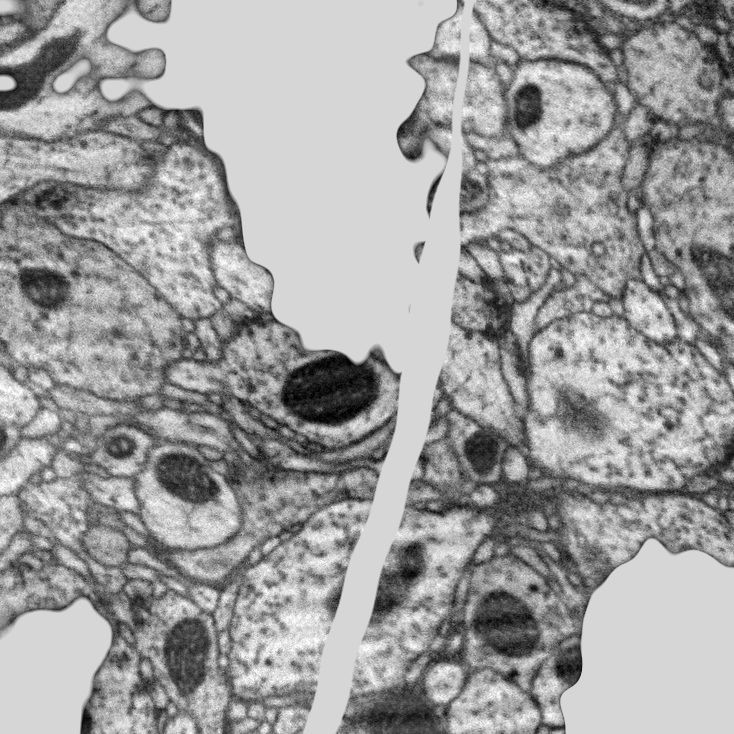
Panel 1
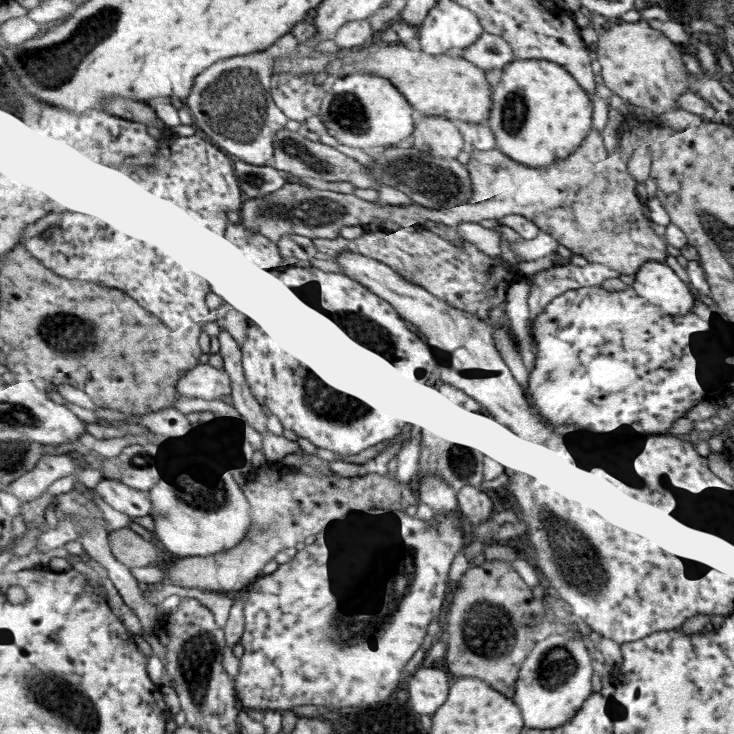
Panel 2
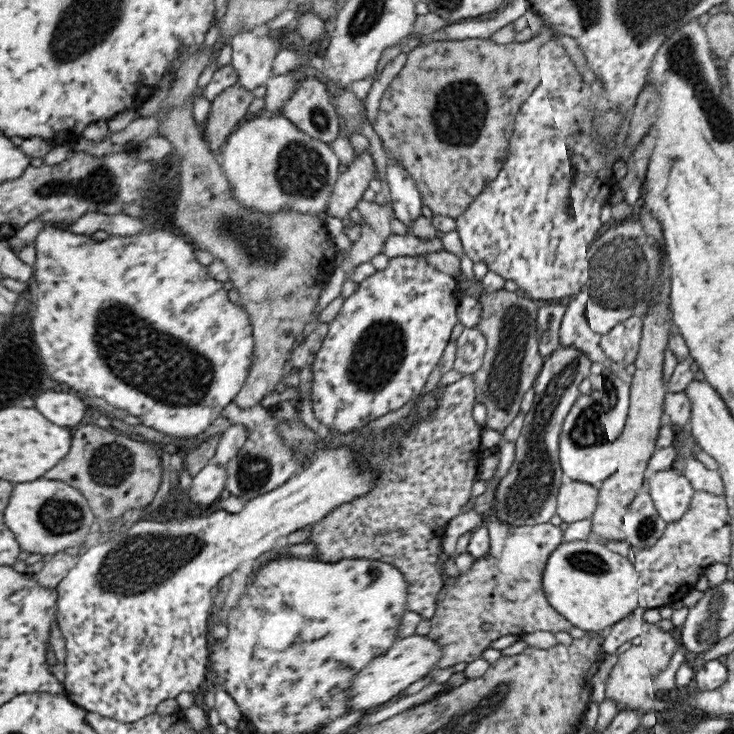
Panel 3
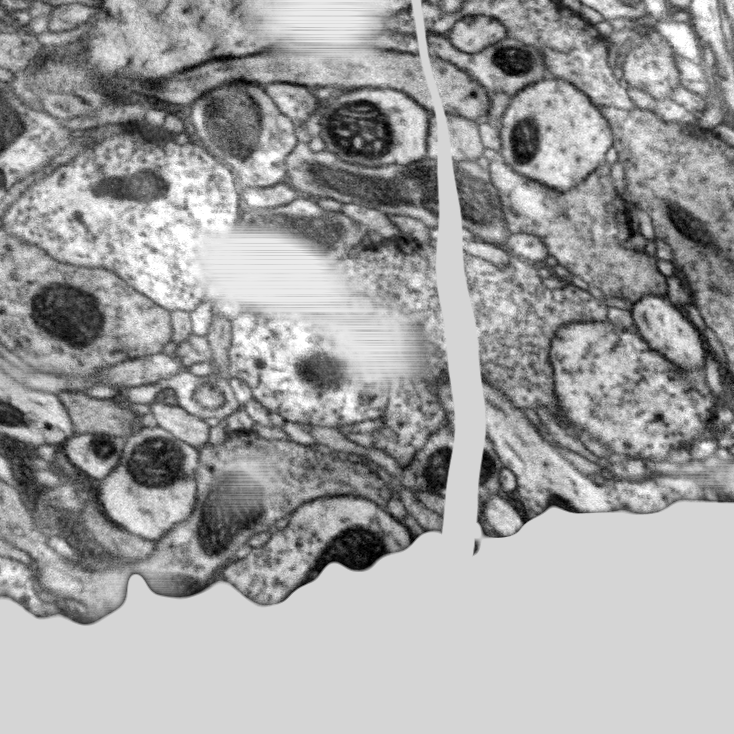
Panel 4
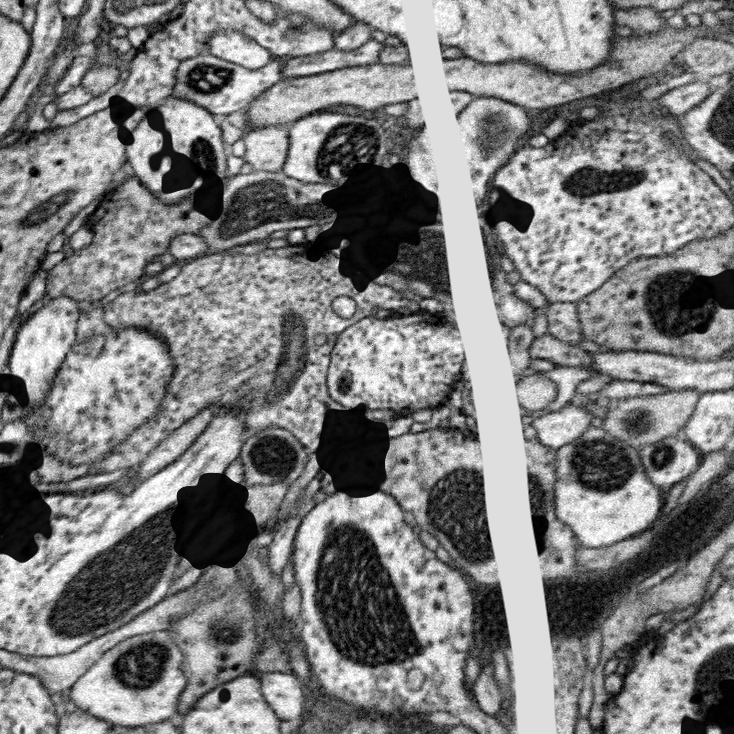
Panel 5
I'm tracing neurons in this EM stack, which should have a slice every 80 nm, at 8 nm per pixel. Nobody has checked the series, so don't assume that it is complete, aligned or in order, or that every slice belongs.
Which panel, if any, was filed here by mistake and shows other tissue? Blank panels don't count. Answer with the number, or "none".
none

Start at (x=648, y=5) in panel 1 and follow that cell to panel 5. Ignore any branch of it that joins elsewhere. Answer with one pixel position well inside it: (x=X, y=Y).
(x=130, y=2)

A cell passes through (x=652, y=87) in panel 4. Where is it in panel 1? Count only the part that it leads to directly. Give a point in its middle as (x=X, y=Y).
(x=682, y=80)

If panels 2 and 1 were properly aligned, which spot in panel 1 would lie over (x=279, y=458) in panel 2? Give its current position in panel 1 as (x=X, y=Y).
(x=261, y=448)

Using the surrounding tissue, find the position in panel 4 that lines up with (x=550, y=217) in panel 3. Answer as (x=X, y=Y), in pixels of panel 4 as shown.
(x=158, y=210)

